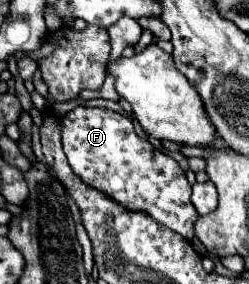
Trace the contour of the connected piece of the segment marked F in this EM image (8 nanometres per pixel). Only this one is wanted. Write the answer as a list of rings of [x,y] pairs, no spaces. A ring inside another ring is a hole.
[[[75,107],[63,117],[63,151],[77,177],[99,189],[127,209],[149,213],[157,223],[177,231],[185,239],[193,239],[193,223],[197,211],[191,203],[191,185],[175,159],[157,153],[153,145],[139,139],[133,123],[117,111],[101,107]]]

